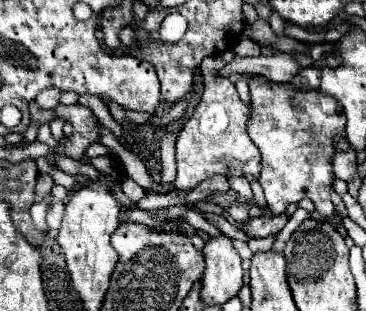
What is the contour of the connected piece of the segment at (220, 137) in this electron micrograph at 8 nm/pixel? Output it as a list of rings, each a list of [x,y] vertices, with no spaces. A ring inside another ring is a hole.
[[[220,55],[205,57],[200,64],[204,92],[193,116],[183,124],[177,136],[177,176],[173,180],[175,190],[191,190],[213,174],[261,176],[261,156],[247,134],[251,110],[247,114],[247,106],[241,102],[235,84],[229,78],[215,78],[215,72],[224,65]]]

